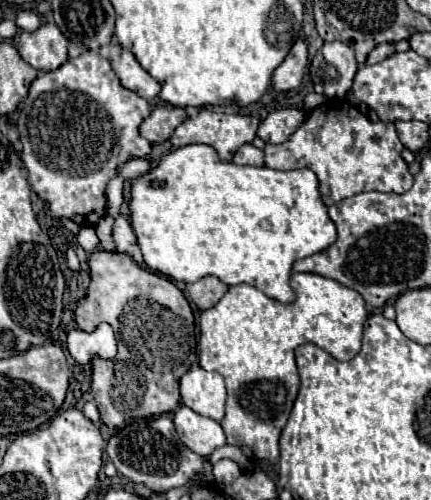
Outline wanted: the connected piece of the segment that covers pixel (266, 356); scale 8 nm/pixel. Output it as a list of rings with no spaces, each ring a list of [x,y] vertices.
[[[294,274],[294,292],[296,302],[292,304],[272,304],[272,298],[262,294],[258,288],[250,284],[230,286],[230,290],[222,296],[222,300],[200,314],[200,366],[204,370],[216,370],[226,380],[228,400],[226,414],[220,420],[220,426],[226,434],[226,444],[236,446],[242,454],[254,462],[266,460],[268,464],[276,464],[280,450],[278,440],[280,432],[288,422],[292,404],[298,394],[300,378],[294,366],[294,350],[300,344],[312,342],[326,352],[330,352],[336,360],[352,360],[360,352],[362,326],[366,320],[366,302],[364,298],[350,288],[344,288],[340,282],[318,276],[318,274]]]

